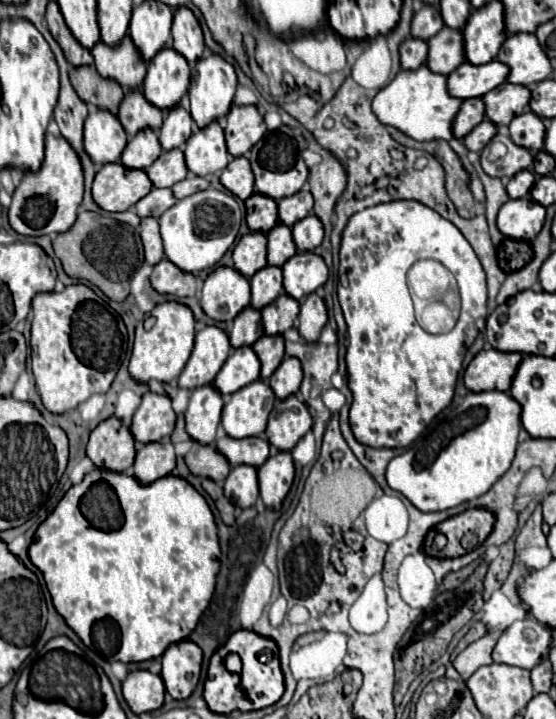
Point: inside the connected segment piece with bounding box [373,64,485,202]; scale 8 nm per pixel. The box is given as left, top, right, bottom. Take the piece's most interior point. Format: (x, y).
(416, 102)

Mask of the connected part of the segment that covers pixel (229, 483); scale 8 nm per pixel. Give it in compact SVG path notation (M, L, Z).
M239 464L231 470L225 484L225 496L239 508L249 508L259 498L257 486L257 468L249 464Z

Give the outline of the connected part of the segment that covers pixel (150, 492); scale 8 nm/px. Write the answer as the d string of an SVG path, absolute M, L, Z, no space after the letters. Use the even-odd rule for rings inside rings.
M105 468L91 470L89 474L85 474L81 484L75 484L65 492L65 496L57 504L55 512L51 512L51 516L47 516L47 520L43 520L43 524L37 528L33 544L29 548L29 558L43 572L47 588L53 598L53 606L65 618L67 626L75 630L75 634L85 642L85 646L101 652L109 662L119 660L125 664L159 658L169 644L185 640L195 630L199 616L207 608L215 591L215 576L217 576L219 564L221 564L219 556L221 556L221 548L219 548L217 524L215 524L213 512L211 512L207 500L185 478L163 476L163 478L155 480L153 484L143 486L143 484L139 484L139 480L135 476L127 476L123 472L107 472Z

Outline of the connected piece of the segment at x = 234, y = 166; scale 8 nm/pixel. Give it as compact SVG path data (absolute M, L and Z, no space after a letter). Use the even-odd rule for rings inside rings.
M245 156L233 158L221 174L221 184L241 200L247 200L253 194L253 172Z

